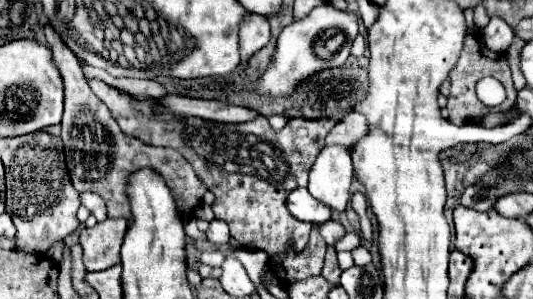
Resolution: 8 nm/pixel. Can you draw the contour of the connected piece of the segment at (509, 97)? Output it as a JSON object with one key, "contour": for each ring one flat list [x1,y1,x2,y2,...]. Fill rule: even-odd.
{"contour":[[480,31,468,35,466,43,464,43,464,51,456,63,456,67,450,71,450,95,448,95,448,113,450,113,450,121,452,123,464,123,466,119,476,119,476,117,482,117,486,115,488,111,498,111,498,109,510,109,514,105,517,99,517,91,514,88,512,75,510,75,510,65,508,65,508,59,504,53,494,53,490,49,486,49,482,37,480,37],[482,77,494,77,498,79,506,90,505,101,496,107,486,107,478,97,476,97,476,83,482,79]]}

